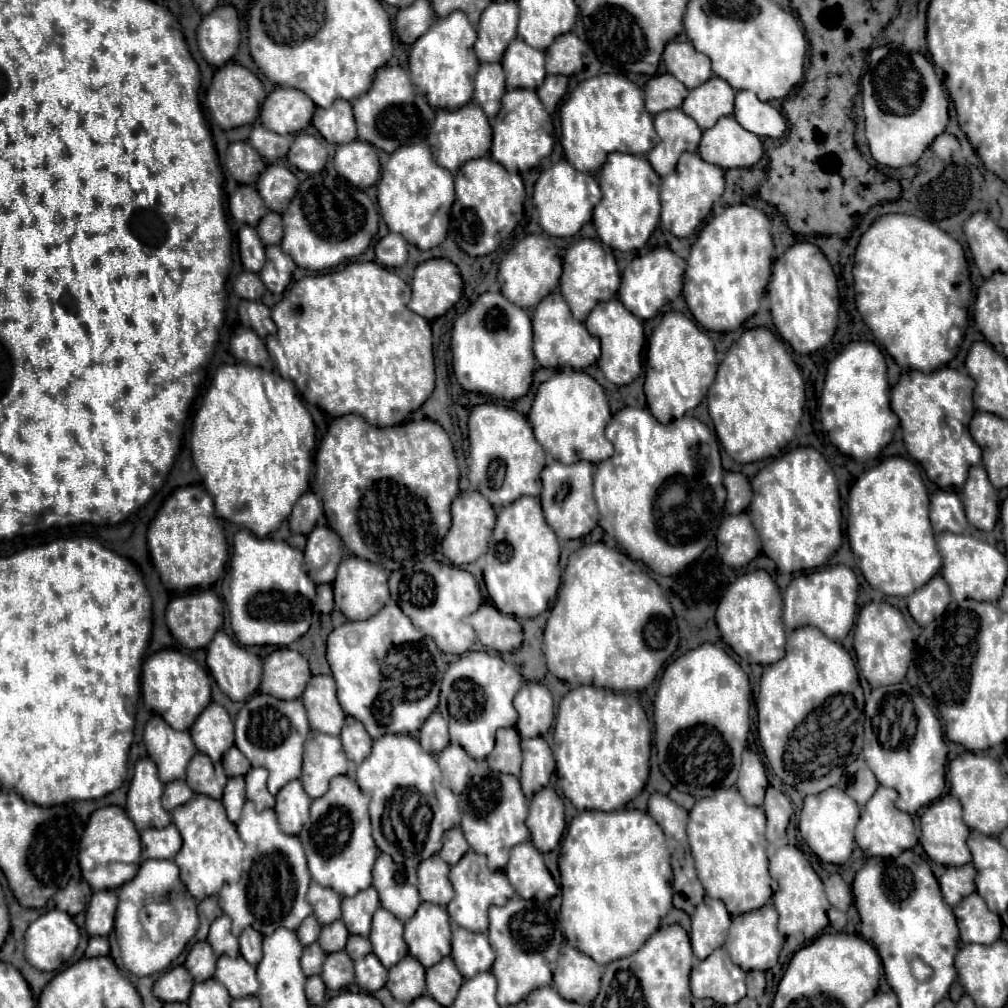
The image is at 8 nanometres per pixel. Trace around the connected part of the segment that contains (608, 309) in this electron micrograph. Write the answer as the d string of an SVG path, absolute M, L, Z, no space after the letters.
M617 299L599 303L585 319L585 327L601 341L601 357L597 365L611 383L629 385L641 375L641 349L645 343L643 325L639 319L635 319L635 315L631 315L631 311L623 307L623 303L619 303Z

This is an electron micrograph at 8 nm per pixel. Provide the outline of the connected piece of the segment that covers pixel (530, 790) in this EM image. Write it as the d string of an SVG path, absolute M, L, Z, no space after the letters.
M543 737L521 741L521 749L523 749L521 787L525 797L531 799L537 791L541 791L549 783L555 771L555 759Z

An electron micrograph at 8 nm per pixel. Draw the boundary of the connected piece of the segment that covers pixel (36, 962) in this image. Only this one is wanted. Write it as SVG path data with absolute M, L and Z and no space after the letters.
M59 909L33 921L25 933L25 959L39 971L57 971L79 945L79 927Z

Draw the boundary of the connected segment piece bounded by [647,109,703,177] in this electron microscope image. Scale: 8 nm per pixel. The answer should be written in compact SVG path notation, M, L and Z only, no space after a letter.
M681 109L659 113L655 117L655 131L661 141L649 151L647 159L659 177L667 177L675 169L683 151L695 151L703 135L699 125L689 115L683 115Z

